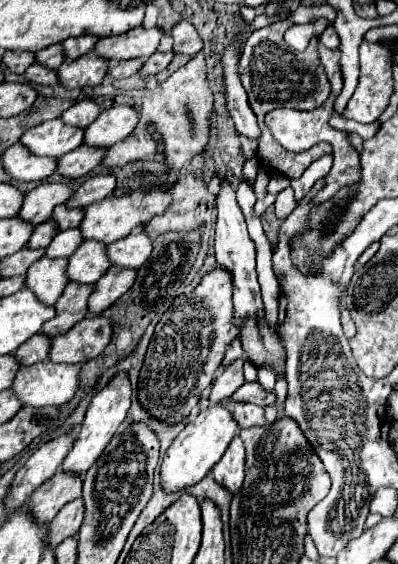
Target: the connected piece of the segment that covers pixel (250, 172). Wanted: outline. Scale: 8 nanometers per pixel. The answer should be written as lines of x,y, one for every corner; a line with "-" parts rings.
247,159
243,166
243,175
253,186
256,180
257,169
259,167
258,159

